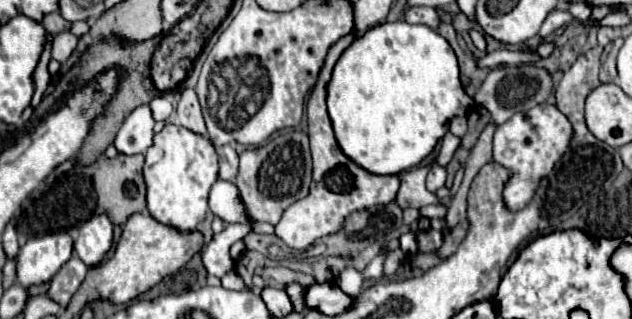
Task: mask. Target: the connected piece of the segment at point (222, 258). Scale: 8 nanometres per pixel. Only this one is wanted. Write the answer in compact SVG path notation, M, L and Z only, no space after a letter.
M227 224L225 232L215 234L213 240L201 252L201 260L207 272L221 278L225 272L233 270L235 262L229 256L229 248L237 240L243 240L249 232L251 232L251 224Z

